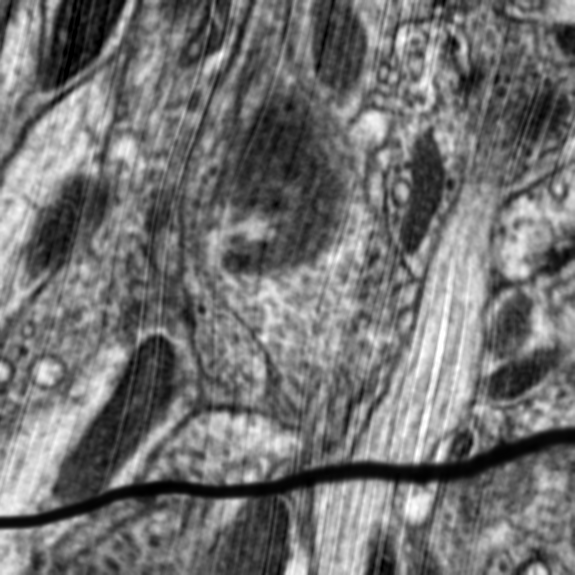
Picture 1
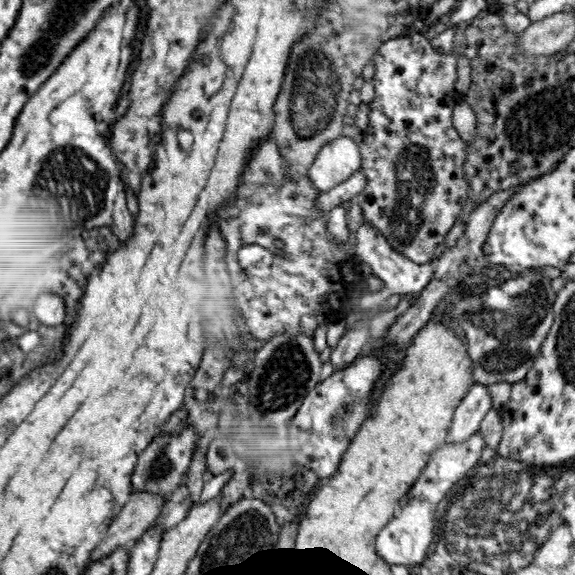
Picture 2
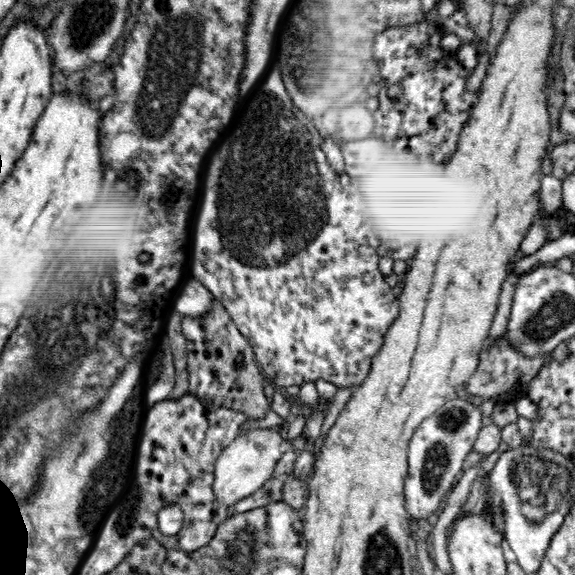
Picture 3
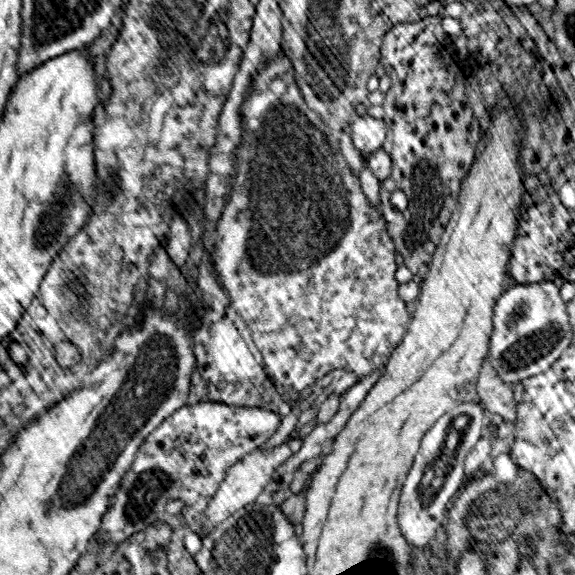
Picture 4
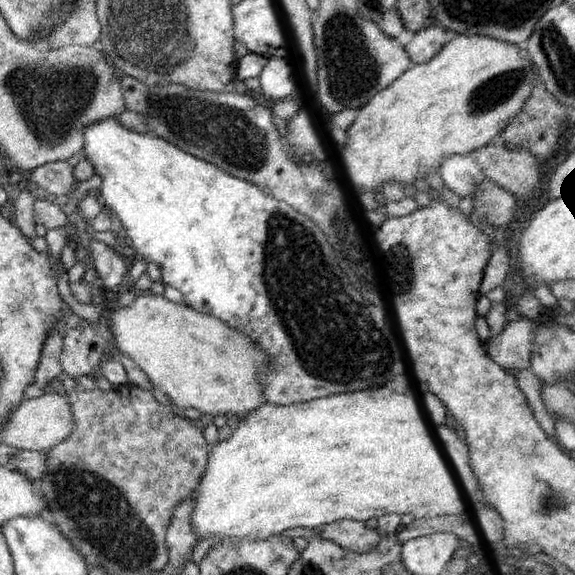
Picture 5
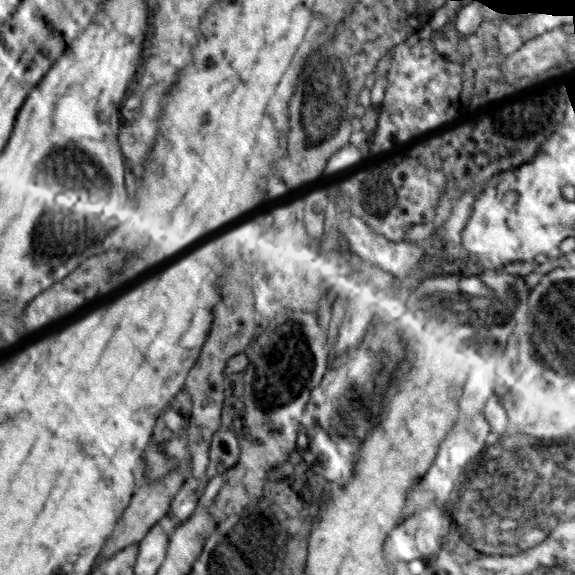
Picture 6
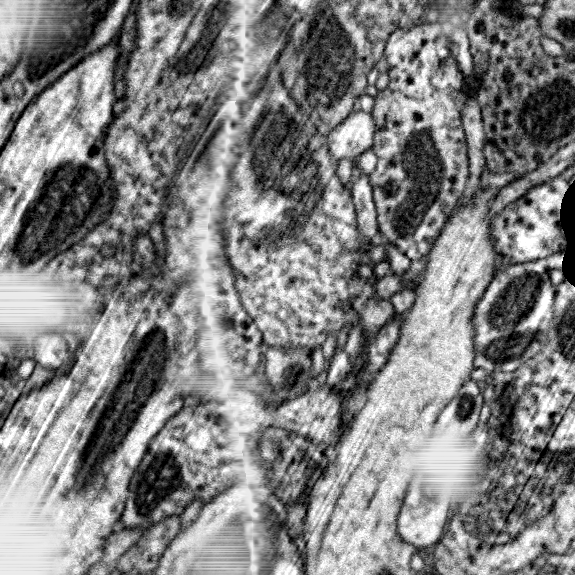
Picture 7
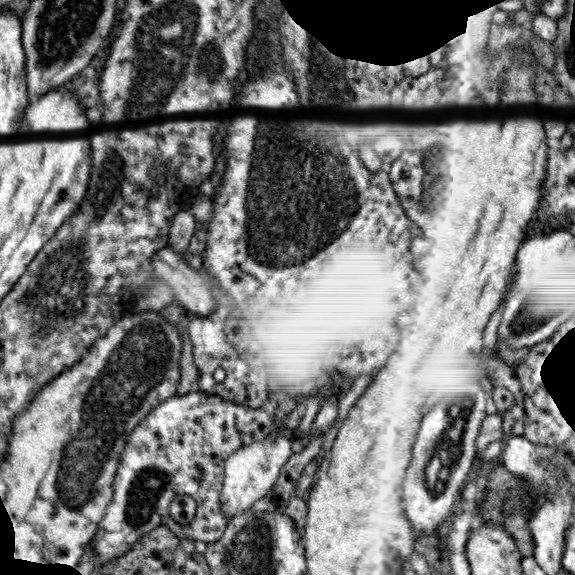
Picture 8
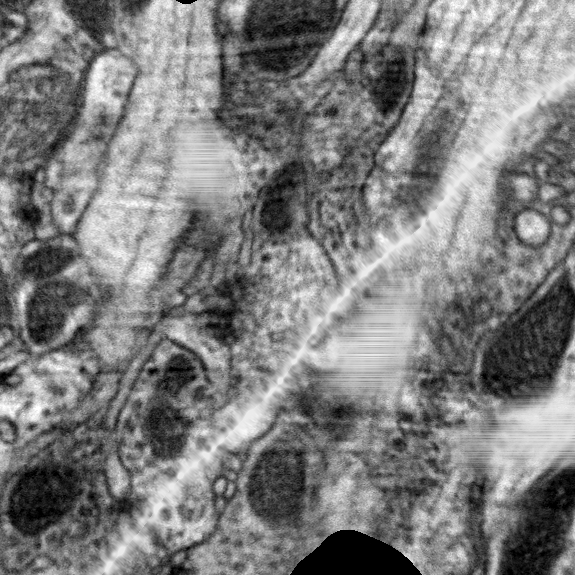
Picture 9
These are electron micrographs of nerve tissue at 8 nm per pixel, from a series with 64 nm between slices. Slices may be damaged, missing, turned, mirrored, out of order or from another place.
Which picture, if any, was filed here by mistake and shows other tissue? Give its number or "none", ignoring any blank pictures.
5

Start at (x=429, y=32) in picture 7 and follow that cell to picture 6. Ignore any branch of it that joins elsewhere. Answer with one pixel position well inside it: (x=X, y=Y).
(x=390, y=175)

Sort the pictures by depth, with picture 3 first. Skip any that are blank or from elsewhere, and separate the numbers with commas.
3, 8, 4, 1, 7, 9, 2, 6

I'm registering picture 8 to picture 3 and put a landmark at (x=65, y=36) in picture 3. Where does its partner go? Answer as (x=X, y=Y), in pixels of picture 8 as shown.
(x=43, y=40)

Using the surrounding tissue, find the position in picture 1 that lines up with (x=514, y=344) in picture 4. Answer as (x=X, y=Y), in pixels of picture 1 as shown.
(x=509, y=366)

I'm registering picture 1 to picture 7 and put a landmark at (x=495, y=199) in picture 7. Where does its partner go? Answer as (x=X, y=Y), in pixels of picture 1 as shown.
(x=482, y=206)

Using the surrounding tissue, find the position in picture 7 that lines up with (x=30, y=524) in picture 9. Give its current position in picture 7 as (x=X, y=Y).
(x=561, y=89)

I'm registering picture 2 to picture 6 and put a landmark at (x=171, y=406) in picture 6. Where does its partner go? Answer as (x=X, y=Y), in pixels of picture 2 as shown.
(x=170, y=416)

